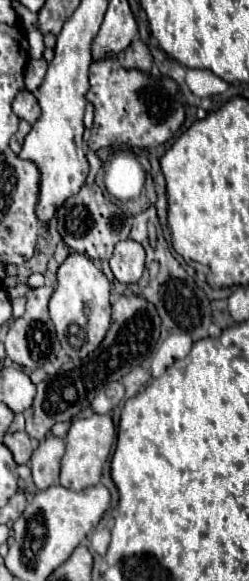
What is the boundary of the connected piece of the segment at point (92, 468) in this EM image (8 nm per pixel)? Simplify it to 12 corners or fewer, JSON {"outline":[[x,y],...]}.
{"outline":[[109,414],[73,420],[59,484],[85,490],[101,478],[115,428]]}

